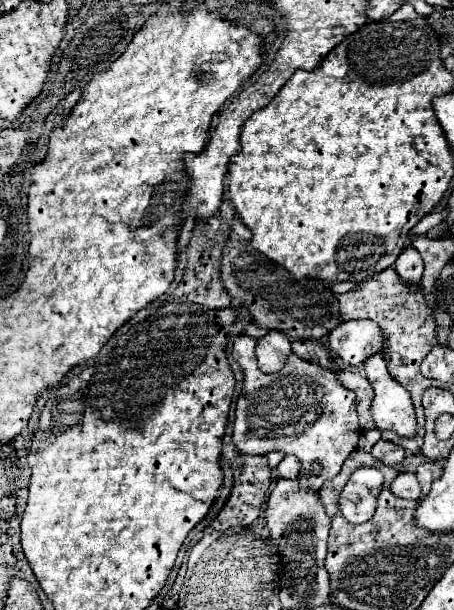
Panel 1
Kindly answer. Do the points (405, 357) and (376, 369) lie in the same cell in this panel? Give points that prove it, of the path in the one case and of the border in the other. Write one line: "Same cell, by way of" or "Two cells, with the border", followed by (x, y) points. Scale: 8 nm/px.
Two cells, with the border (381, 352), (384, 352), (390, 373), (400, 385), (403, 385), (408, 390), (417, 421)

